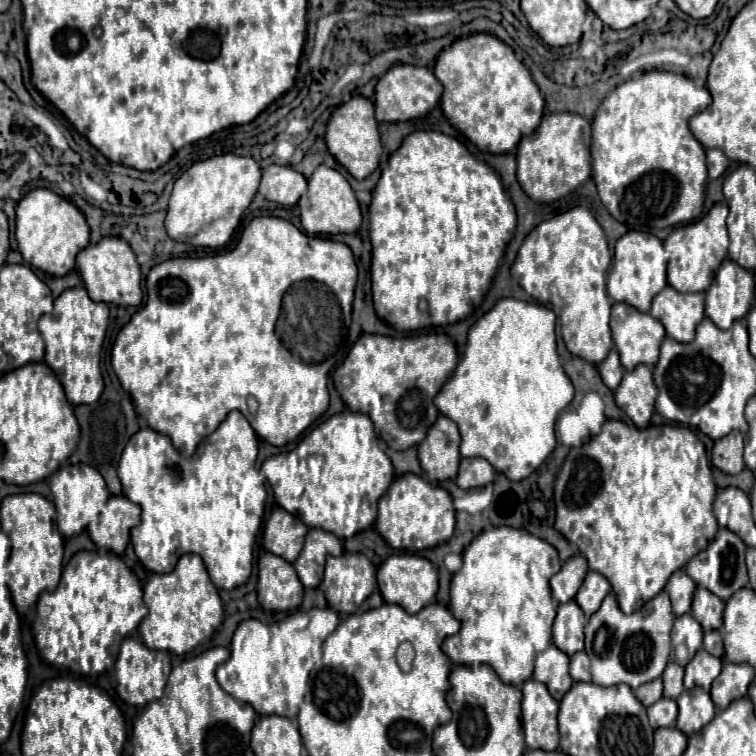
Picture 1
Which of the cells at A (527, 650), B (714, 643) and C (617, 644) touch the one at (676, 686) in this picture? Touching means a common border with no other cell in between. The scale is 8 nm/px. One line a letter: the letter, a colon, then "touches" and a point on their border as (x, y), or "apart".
A: apart
B: apart
C: touches (664, 669)

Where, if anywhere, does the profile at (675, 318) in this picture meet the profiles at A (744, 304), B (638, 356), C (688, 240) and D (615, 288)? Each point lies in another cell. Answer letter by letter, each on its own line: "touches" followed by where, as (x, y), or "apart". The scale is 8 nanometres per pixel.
A: touches (704, 304)
B: touches (658, 320)
C: touches (684, 292)
D: touches (655, 296)

